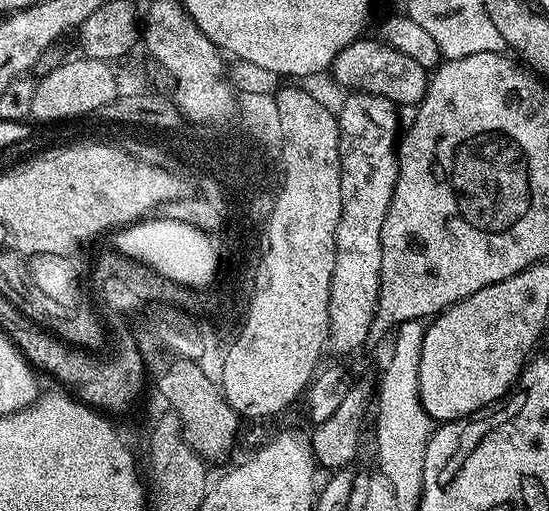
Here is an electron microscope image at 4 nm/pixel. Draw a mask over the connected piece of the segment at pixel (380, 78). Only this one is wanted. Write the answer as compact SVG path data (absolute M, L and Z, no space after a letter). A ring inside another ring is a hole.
M377 38L366 39L354 40L347 48L340 50L340 54L336 54L332 65L335 82L340 87L346 88L345 90L371 92L384 97L386 100L393 100L395 105L398 106L403 106L402 104L411 104L411 106L421 104L426 96L427 69L422 68L420 62L408 58L408 54L383 44Z

